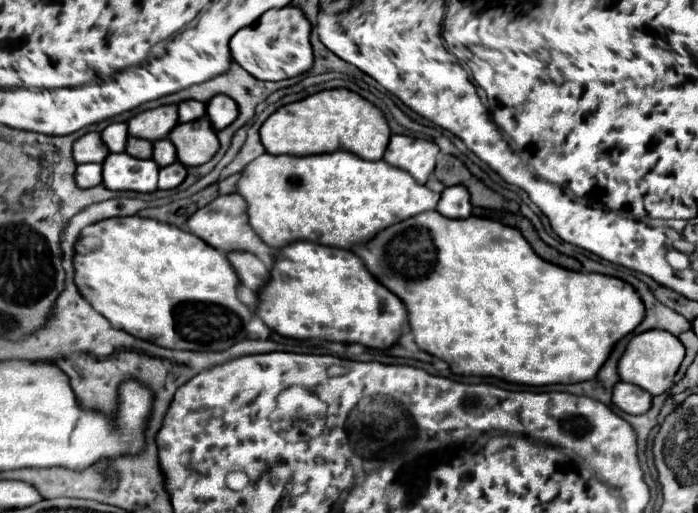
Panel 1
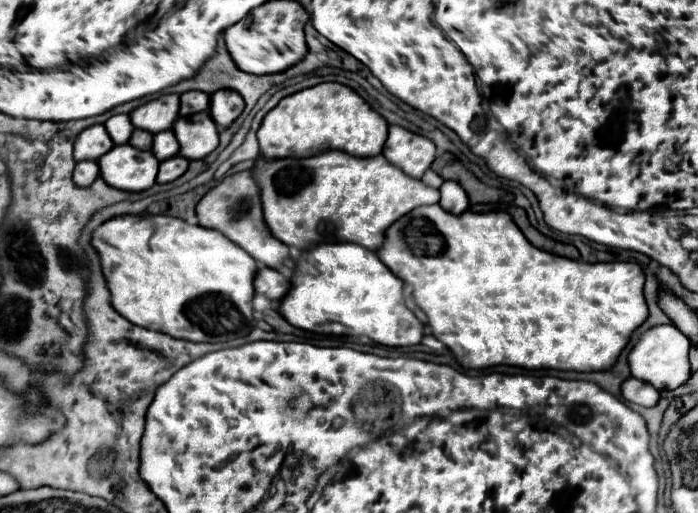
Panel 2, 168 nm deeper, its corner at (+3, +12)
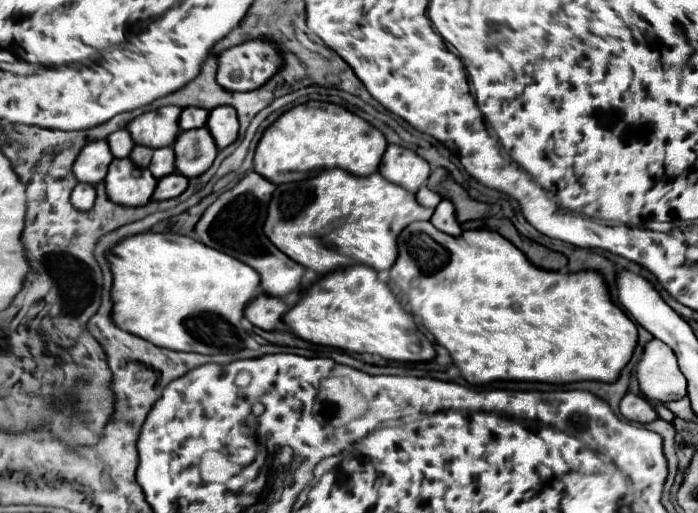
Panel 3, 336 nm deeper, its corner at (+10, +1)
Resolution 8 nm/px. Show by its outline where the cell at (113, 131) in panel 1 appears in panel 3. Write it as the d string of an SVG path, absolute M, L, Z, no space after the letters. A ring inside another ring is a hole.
M120 129L120 131L114 131L112 135L108 135L108 145L110 145L110 151L114 157L128 157L132 147L134 147L134 141L130 137L130 133L126 129Z

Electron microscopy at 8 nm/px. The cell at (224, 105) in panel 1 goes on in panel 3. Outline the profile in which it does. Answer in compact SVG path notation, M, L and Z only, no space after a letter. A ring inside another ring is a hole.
M220 105L220 107L212 109L206 127L210 129L212 137L216 139L218 149L228 147L238 137L238 117L236 117L236 109L234 107L228 107L228 105Z

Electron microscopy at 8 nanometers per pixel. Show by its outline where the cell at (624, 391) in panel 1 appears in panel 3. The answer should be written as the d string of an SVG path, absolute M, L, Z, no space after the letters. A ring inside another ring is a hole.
M634 393L624 395L624 399L620 401L620 413L628 421L636 421L636 423L650 423L658 417L652 405L642 395L634 395Z

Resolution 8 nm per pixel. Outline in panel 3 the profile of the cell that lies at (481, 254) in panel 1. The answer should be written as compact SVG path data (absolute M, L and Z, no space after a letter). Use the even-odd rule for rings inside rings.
M416 221L416 223L408 225L398 235L398 257L390 269L390 279L398 287L396 297L401 298L401 305L410 305L411 314L417 327L421 329L422 324L434 336L438 345L448 349L454 365L460 369L462 377L470 385L484 385L490 381L536 381L536 379L542 379L544 383L554 383L554 385L566 385L566 383L576 383L576 381L612 383L618 379L620 371L630 361L632 351L636 347L636 339L638 339L636 323L618 305L614 305L602 273L598 273L598 271L562 273L536 269L534 265L530 265L526 261L526 257L522 255L522 251L518 247L514 247L508 239L504 239L496 231L476 229L476 231L464 231L460 237L452 237L452 235L444 235L442 231L432 227L430 221Z

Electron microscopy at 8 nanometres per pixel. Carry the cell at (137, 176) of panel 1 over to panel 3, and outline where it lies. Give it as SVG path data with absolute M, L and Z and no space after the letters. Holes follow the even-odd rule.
M114 159L104 183L108 199L126 207L146 205L156 187L152 173L144 167L136 167L130 159Z

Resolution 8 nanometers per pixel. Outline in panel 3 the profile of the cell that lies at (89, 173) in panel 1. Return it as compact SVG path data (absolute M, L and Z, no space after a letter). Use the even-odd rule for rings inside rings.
M78 183L70 195L70 201L76 209L80 211L88 211L92 205L94 205L94 197L96 197L96 191L92 185L88 183Z

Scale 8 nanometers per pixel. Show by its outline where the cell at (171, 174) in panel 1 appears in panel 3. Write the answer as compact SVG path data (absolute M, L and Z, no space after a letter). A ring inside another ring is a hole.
M174 173L174 175L166 175L164 179L158 181L156 185L156 191L152 195L152 199L156 201L162 201L162 199L172 199L172 197L178 197L188 185L188 179L180 173Z

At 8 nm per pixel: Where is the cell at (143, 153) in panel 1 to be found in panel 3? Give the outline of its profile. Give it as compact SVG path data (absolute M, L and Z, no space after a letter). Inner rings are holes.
M136 145L132 149L132 153L130 153L130 159L138 167L148 167L150 165L150 159L152 159L152 149L150 147L142 147L142 145Z

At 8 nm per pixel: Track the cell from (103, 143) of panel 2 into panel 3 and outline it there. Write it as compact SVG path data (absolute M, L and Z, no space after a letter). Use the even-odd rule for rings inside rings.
M104 139L90 141L86 147L82 147L80 155L76 157L72 171L78 181L96 185L106 177L106 171L108 171L108 165L112 159L114 157Z

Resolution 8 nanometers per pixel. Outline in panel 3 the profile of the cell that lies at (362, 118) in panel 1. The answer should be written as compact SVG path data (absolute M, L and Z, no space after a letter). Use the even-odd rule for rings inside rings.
M308 101L282 113L264 131L256 147L254 171L276 185L284 183L286 173L292 171L312 173L338 167L350 171L352 175L370 175L378 169L386 145L388 143L382 131L378 131L358 115L352 115L348 109L334 103Z

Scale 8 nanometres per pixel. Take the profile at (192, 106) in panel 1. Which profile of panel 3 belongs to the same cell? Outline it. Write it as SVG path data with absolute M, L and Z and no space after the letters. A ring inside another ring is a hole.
M186 107L186 109L182 109L182 115L180 115L180 129L188 131L188 129L204 127L206 119L208 119L208 111L204 111L200 107Z

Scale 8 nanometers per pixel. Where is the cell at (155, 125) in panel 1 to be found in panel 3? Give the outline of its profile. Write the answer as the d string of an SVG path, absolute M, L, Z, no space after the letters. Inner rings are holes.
M160 107L156 111L148 111L138 115L132 123L128 123L128 131L138 145L146 145L152 149L168 147L174 143L176 135L180 133L178 115L180 107Z

